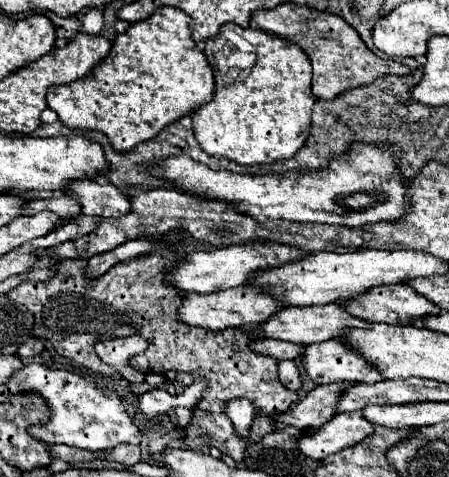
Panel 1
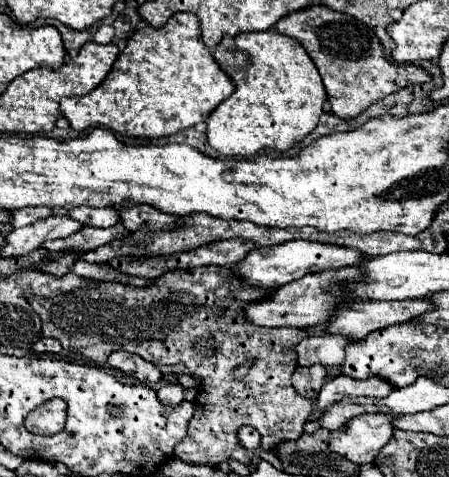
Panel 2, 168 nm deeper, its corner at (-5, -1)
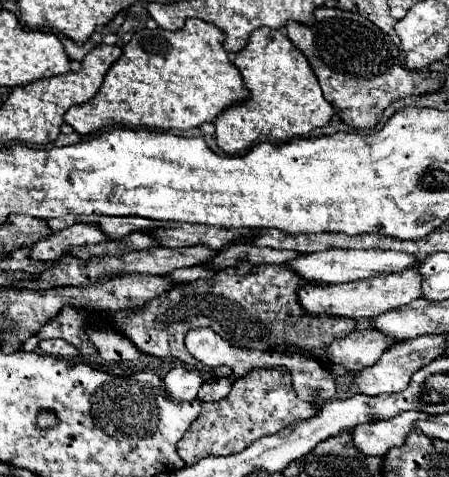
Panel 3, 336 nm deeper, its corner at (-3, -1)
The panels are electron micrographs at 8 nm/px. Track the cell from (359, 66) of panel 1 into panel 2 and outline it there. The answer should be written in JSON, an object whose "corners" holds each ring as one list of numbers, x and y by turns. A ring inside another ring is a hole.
{"corners":[[311,5,291,13,283,17,275,29,287,37,297,39,307,49,309,57,321,73,331,111,341,119,355,119,359,113,363,113,373,103,383,101,387,95,409,85,431,81,431,75,421,67,389,61,383,53,379,37,371,31,371,27,325,5]]}

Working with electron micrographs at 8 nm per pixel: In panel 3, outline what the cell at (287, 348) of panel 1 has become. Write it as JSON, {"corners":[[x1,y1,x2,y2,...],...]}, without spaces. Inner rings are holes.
{"corners":[[353,331,341,339,335,339,325,355,331,365,347,367,347,371,355,373,363,367,373,365,385,349,391,347,391,339,379,331]]}

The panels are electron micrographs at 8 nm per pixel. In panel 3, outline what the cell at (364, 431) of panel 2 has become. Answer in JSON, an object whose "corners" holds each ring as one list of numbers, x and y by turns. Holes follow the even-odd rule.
{"corners":[[405,411,403,415,397,415,387,421,373,421,373,423,361,423,353,429,351,437,357,451,363,451,363,455,381,457,391,447,403,445,409,431,413,431,413,423,417,419,425,419,427,415,419,411]]}

